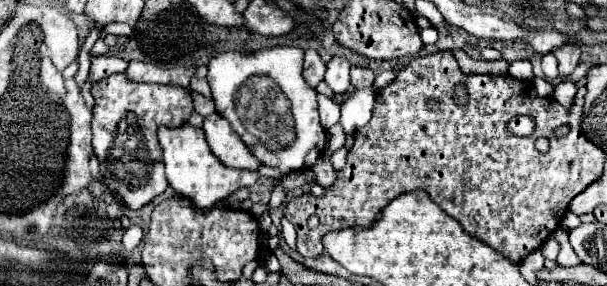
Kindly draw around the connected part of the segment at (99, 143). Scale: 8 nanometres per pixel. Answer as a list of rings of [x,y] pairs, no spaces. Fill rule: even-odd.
[[[111,74],[99,84],[91,88],[91,94],[95,98],[93,108],[93,150],[95,156],[101,162],[103,182],[109,190],[117,192],[125,206],[131,210],[137,210],[151,202],[155,196],[163,194],[167,190],[167,178],[163,172],[163,150],[157,140],[157,128],[171,126],[179,128],[187,124],[191,112],[193,112],[193,100],[191,94],[185,88],[179,86],[159,86],[159,84],[143,84],[143,82],[129,82],[125,74]]]

